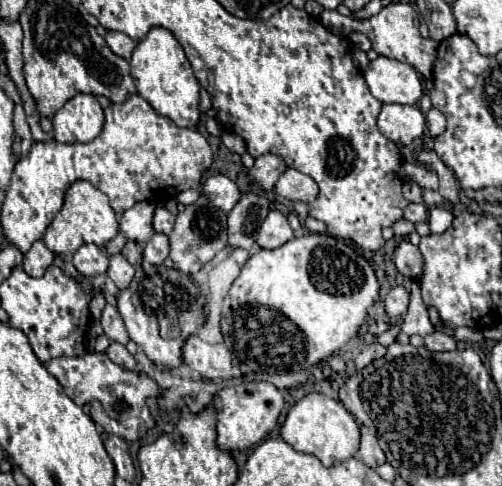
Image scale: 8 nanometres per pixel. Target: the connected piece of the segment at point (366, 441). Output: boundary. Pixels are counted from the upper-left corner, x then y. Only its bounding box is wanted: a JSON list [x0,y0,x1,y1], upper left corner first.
[357,426,385,468]

